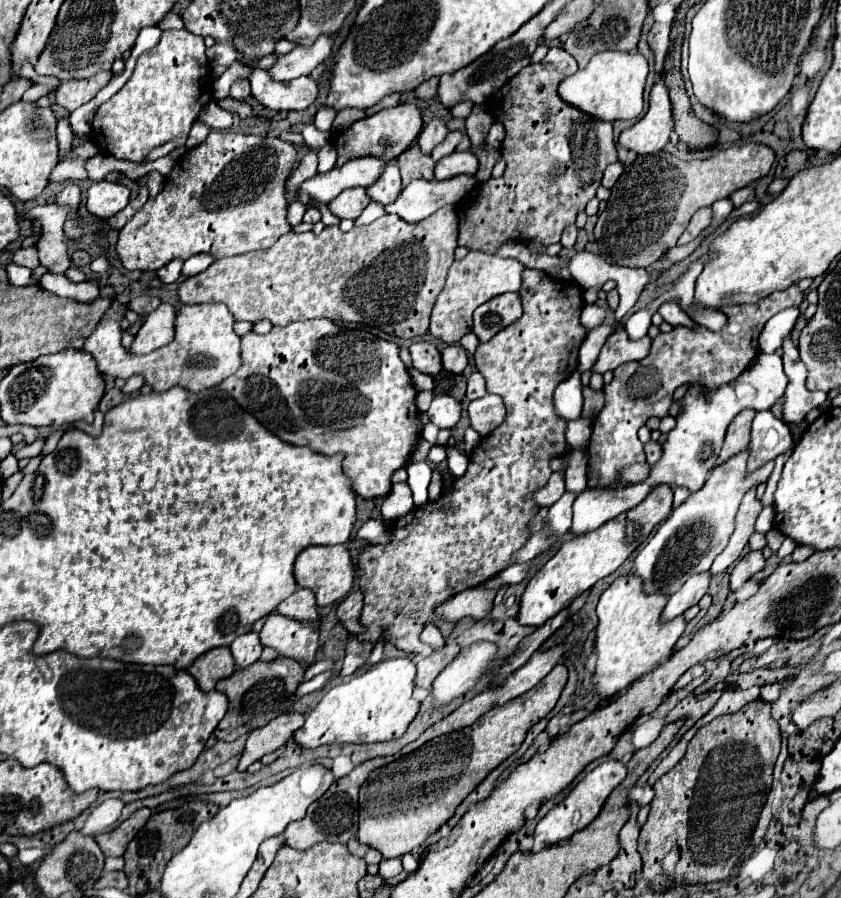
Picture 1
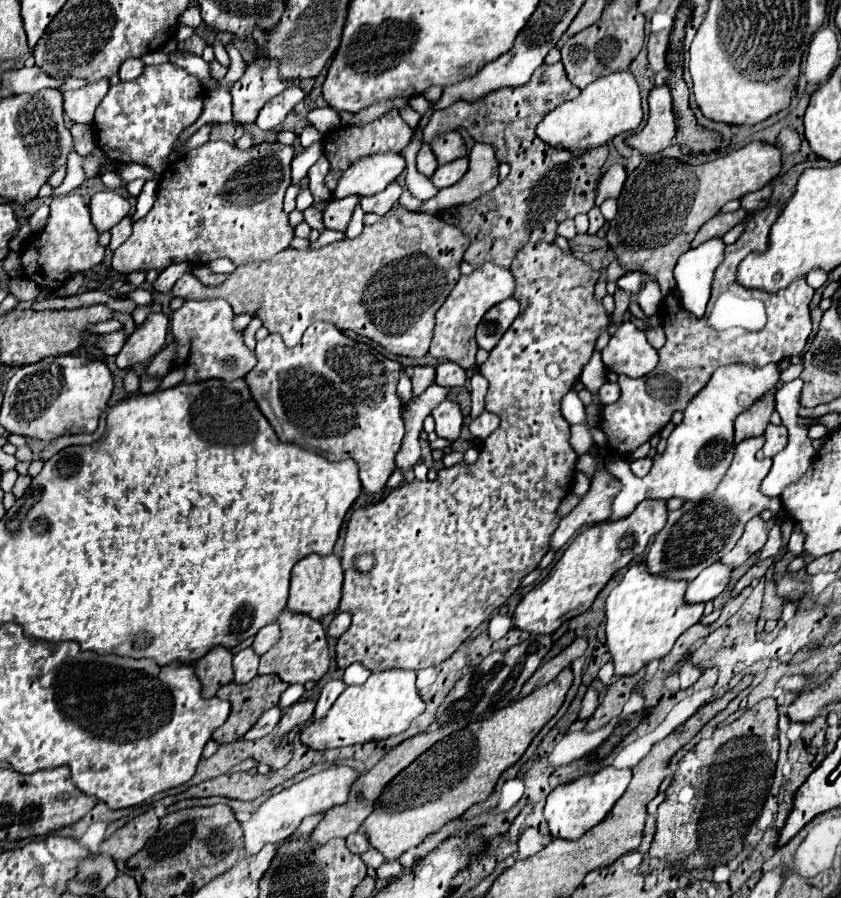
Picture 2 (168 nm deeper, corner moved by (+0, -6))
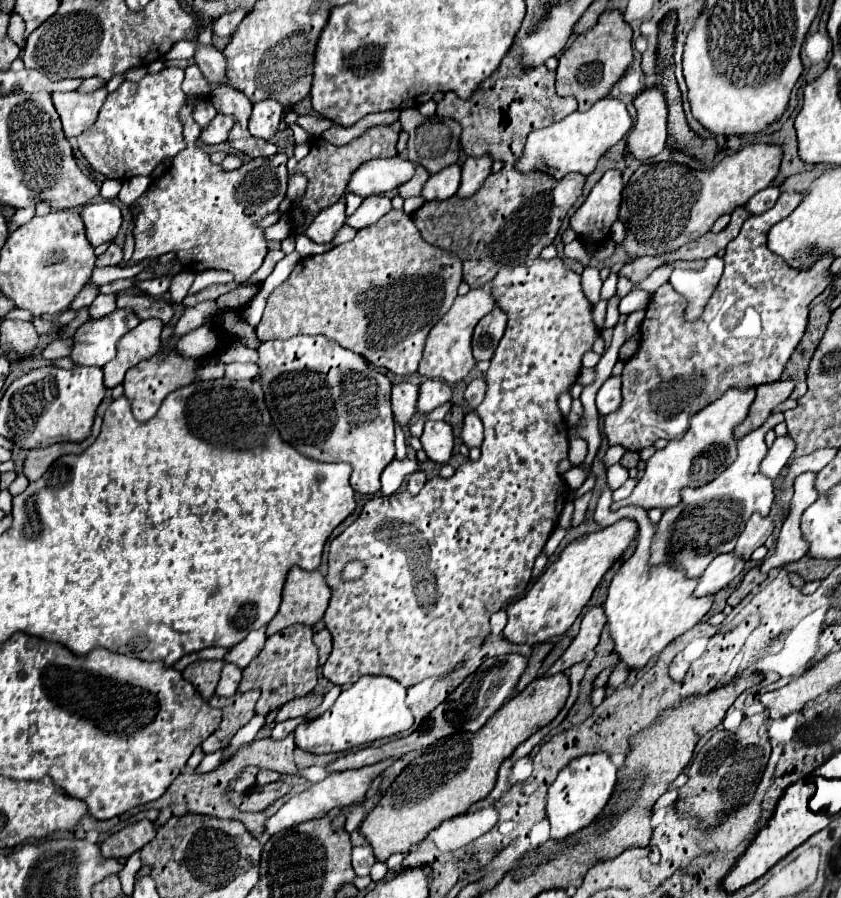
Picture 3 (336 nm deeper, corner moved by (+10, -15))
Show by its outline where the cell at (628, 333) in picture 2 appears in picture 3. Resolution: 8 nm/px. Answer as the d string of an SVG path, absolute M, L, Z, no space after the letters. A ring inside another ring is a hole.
M644 310L634 312L634 314L628 316L628 320L626 320L626 340L630 340L634 334L638 334L642 320L644 320Z

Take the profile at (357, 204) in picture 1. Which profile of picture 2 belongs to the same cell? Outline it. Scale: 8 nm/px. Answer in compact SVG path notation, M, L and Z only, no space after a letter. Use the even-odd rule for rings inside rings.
M350 195L344 199L332 199L328 207L324 209L324 227L334 229L334 231L346 231L352 211L358 201L360 201L358 195Z

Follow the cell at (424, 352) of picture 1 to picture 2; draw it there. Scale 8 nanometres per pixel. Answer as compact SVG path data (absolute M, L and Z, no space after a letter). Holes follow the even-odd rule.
M406 367L404 373L412 381L412 393L418 397L434 383L434 367Z

